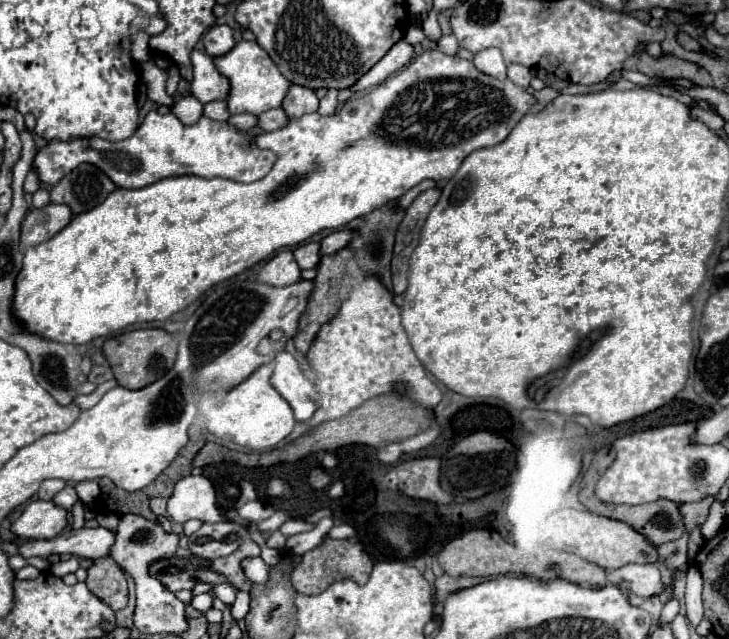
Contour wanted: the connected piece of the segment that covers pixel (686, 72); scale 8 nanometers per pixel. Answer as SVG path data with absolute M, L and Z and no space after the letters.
M638 53L638 55L624 61L624 69L640 71L648 77L660 77L660 79L688 79L700 87L712 85L712 77L708 75L706 69L702 69L694 63L676 59L672 55L664 55L660 59L654 59L648 53Z

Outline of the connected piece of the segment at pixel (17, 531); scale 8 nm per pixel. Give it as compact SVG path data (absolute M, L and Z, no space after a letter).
M32 501L22 515L12 523L12 533L18 539L54 539L68 525L66 511L58 509L52 501Z

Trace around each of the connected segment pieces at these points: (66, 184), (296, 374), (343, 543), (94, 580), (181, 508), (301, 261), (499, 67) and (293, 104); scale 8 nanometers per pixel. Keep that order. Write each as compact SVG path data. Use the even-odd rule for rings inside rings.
M84 163L50 189L50 201L66 203L74 215L80 215L98 207L114 189L116 185L100 169Z
M288 351L276 353L272 369L272 387L290 403L298 421L308 421L314 415L314 409L318 409L318 391L314 385L302 375L296 359Z
M326 537L320 547L302 555L302 561L292 571L292 585L296 593L318 595L326 591L334 581L340 581L340 579L352 579L354 583L364 585L370 577L370 569L372 569L372 559L368 557L368 553L362 549L360 543Z
M100 557L92 563L88 569L88 579L86 579L88 589L104 601L112 611L120 611L128 603L128 587L122 569L112 557Z
M190 475L174 485L172 497L168 499L168 515L176 523L198 519L202 523L222 521L222 513L216 507L216 491L204 475Z
M304 243L294 249L294 259L300 265L300 269L312 269L318 265L318 261L320 261L318 249L320 249L318 243Z
M496 47L478 51L474 55L474 65L478 71L496 77L496 79L506 79L506 63L502 59L502 53Z
M290 85L288 93L282 101L282 109L290 119L302 117L302 113L314 113L314 111L318 111L318 97L308 87Z

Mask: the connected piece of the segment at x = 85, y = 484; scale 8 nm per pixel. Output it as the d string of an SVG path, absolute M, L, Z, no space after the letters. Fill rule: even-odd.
M82 481L82 483L74 483L74 489L78 493L78 499L84 505L90 505L96 501L96 497L100 495L100 487L96 481Z

